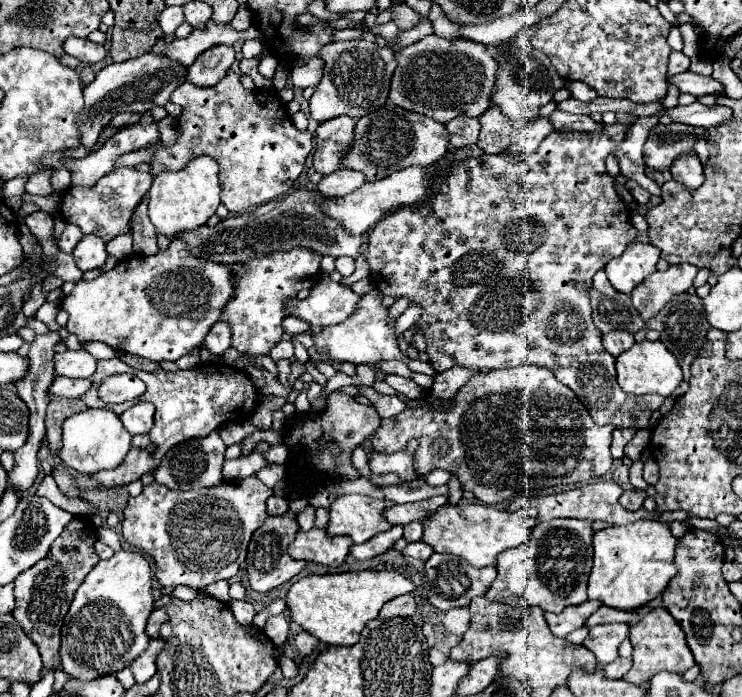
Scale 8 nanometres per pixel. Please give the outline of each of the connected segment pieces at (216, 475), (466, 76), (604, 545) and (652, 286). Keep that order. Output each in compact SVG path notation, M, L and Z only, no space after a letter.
M213 432L205 438L191 438L187 442L177 444L175 448L171 448L165 454L165 458L161 460L159 468L153 472L153 478L157 484L163 484L171 490L211 488L223 480L223 476L221 476L223 462L225 462L225 444L223 444L219 432Z
M431 34L403 48L395 54L395 60L397 68L391 78L389 100L403 110L447 124L459 114L481 116L490 106L498 64L487 54L485 44L465 38L447 40Z
M639 520L627 526L613 526L605 528L601 532L595 532L593 536L593 548L595 548L595 558L593 558L593 572L589 576L589 600L599 600L603 606L633 612L645 606L655 606L653 602L663 596L665 588L669 586L671 578L677 574L675 568L675 546L677 538L671 534L669 526L663 522L655 520Z
M691 264L669 266L665 272L655 272L647 276L633 292L631 300L639 316L647 322L653 318L673 296L687 292L693 286L697 268Z

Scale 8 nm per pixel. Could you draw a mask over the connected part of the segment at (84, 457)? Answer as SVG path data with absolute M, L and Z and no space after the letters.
M89 408L85 412L73 414L63 422L63 446L59 458L65 466L81 472L93 474L99 470L117 468L131 448L131 434L123 428L119 416L107 408Z

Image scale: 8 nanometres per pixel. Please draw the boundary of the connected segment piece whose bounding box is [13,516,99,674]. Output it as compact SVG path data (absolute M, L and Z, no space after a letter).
M77 516L65 526L61 536L53 542L51 552L45 560L37 562L33 568L25 570L15 578L15 610L13 618L23 628L23 632L35 642L43 658L43 674L49 668L59 668L59 634L63 618L71 606L75 590L81 586L87 572L99 562L93 550L97 540L97 530L85 516Z

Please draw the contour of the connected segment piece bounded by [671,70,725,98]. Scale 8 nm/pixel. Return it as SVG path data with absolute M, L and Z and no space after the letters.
M691 70L687 72L681 72L681 74L675 74L671 78L671 82L681 90L681 92L689 92L693 96L705 96L705 94L715 94L715 92L725 92L723 84L711 76L701 76L701 74L695 74Z

